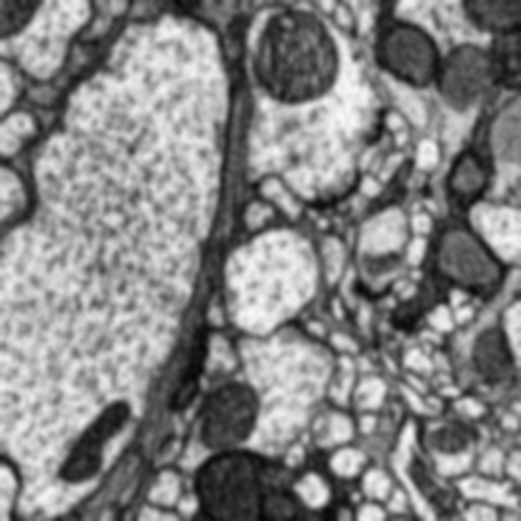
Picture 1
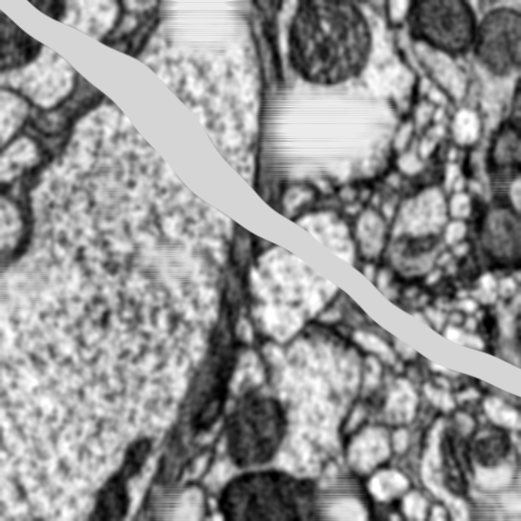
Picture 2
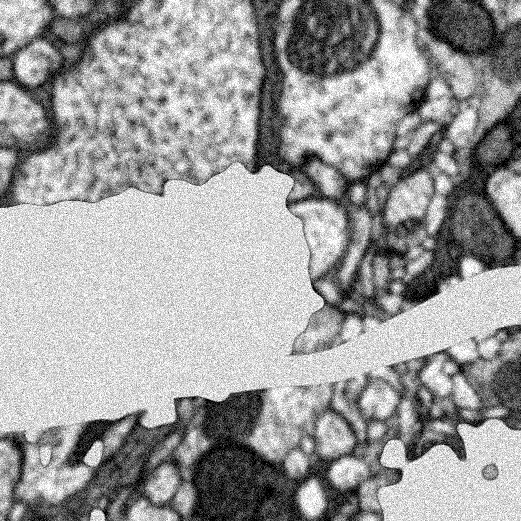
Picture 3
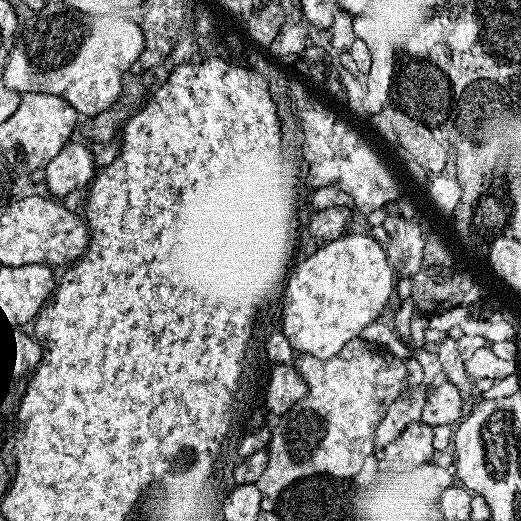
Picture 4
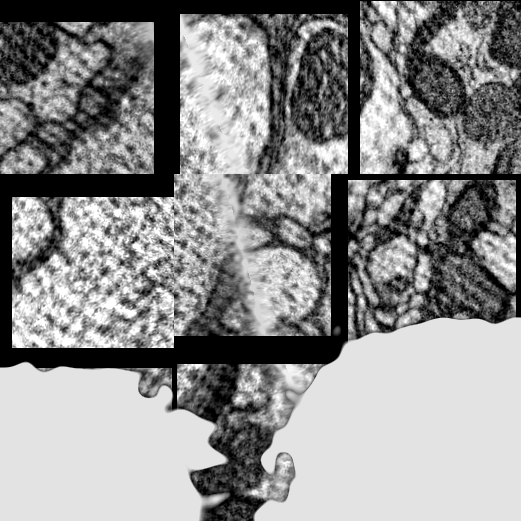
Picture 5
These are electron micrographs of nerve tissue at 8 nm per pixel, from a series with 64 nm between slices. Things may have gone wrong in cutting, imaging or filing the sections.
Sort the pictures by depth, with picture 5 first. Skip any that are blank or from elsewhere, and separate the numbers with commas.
5, 3, 1, 2, 4

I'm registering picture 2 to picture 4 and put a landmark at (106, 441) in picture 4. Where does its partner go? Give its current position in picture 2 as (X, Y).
(69, 445)

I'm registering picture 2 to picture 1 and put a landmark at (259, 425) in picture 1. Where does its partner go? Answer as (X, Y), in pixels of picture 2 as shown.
(286, 447)

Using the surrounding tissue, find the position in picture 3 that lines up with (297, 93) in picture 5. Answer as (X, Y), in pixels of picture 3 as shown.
(292, 46)

